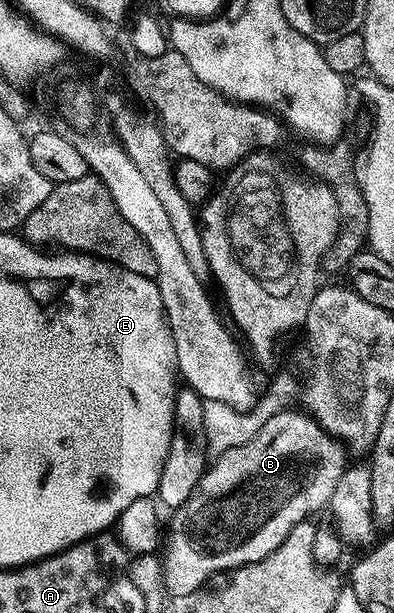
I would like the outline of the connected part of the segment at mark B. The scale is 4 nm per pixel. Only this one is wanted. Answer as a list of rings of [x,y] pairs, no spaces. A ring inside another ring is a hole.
[[[290,409],[271,417],[247,445],[235,445],[235,449],[227,449],[227,453],[216,456],[208,464],[199,485],[195,485],[191,497],[172,512],[170,523],[168,520],[167,546],[163,554],[166,592],[173,597],[192,596],[214,575],[263,561],[267,553],[279,549],[295,525],[306,522],[316,511],[324,512],[328,508],[335,485],[339,485],[339,477],[343,477],[347,466],[345,449],[347,451],[346,444],[312,415],[301,409]]]

